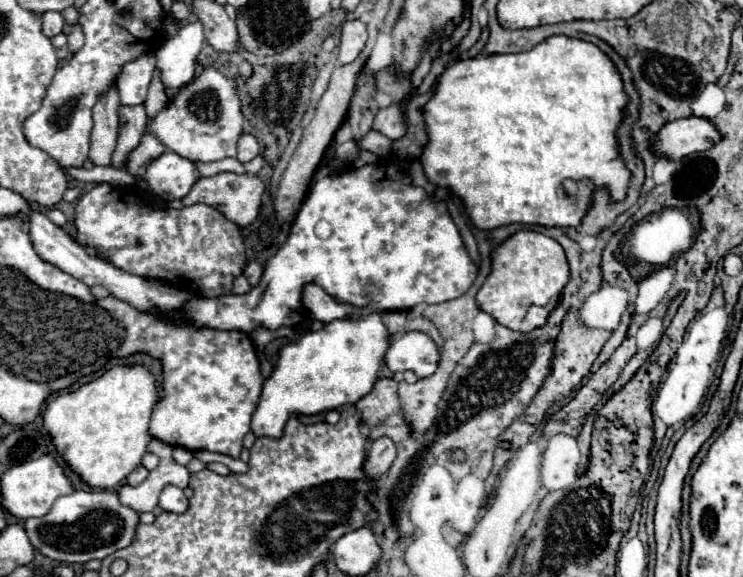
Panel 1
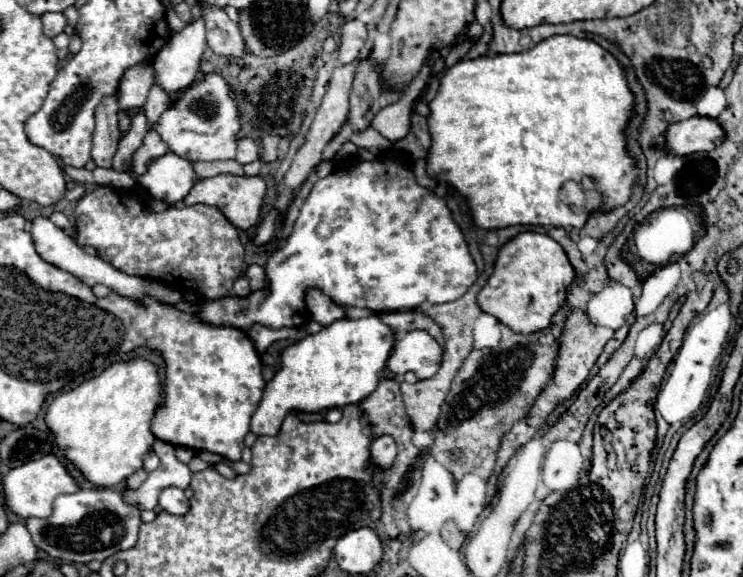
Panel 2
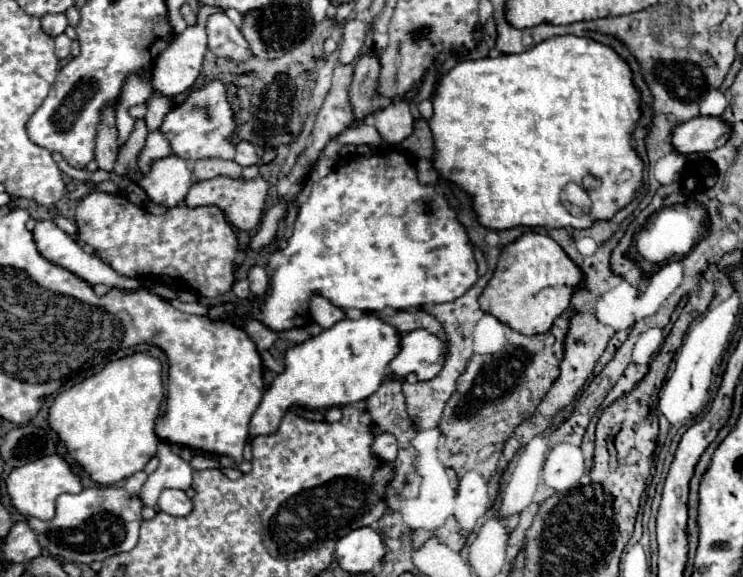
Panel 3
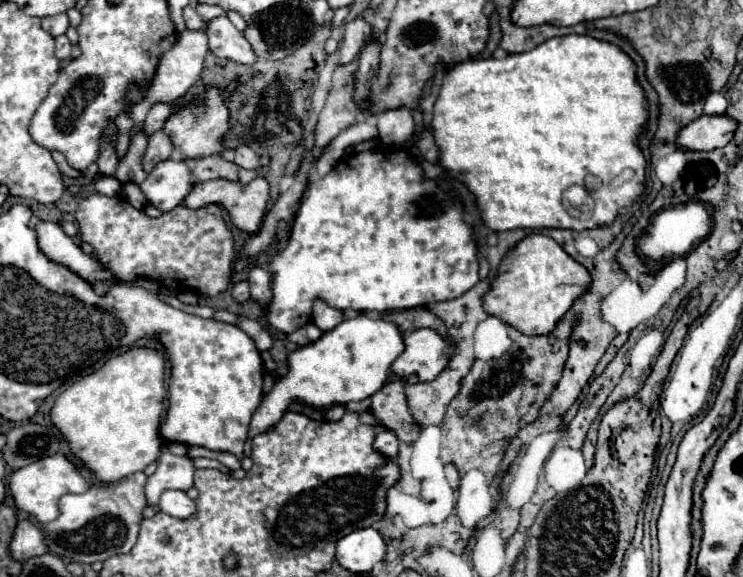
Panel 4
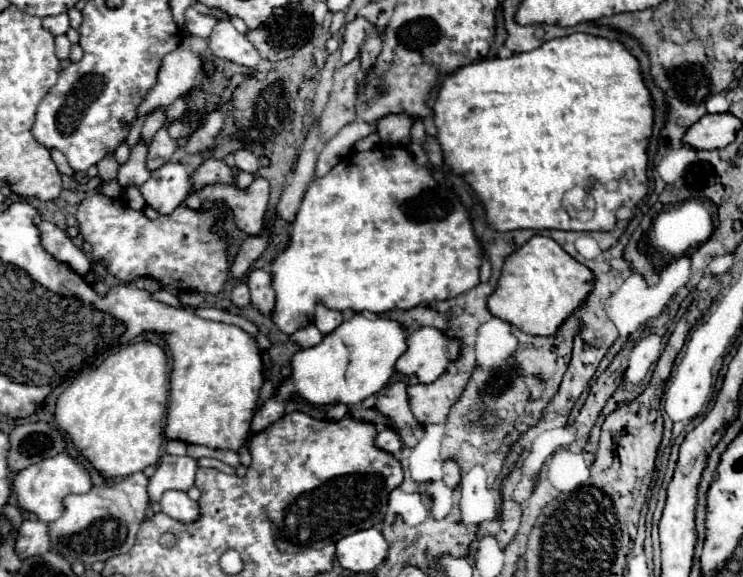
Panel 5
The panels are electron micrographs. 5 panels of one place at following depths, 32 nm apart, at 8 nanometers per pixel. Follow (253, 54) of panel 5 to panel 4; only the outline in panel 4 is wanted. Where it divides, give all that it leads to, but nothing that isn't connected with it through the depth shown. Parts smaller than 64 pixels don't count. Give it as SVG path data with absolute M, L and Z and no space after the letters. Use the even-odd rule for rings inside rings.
M216 16L210 20L208 40L210 52L218 58L228 58L240 64L252 64L258 60L244 34L236 30L236 26L226 16Z

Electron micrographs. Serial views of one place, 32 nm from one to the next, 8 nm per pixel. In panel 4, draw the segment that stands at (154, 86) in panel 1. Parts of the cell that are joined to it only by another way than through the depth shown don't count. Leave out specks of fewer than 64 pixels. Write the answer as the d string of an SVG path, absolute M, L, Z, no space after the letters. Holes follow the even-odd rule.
M152 104L150 112L144 120L144 132L154 134L156 130L160 130L164 126L168 116L170 116L170 104Z

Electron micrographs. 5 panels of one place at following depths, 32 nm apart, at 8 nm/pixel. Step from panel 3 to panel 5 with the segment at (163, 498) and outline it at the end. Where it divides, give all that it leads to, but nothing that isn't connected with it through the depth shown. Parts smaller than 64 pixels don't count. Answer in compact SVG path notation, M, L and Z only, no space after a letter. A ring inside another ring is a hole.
M168 490L164 492L162 500L160 500L160 506L162 506L162 512L172 516L174 520L180 520L180 522L194 522L198 518L198 502L190 500L186 496L186 492L180 492L180 490Z

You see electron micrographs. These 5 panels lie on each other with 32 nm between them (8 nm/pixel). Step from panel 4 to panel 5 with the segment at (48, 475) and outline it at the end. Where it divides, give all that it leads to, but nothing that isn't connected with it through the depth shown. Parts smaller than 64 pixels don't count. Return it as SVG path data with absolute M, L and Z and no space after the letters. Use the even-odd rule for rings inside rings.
M58 454L48 460L42 460L40 464L32 464L24 468L24 472L18 472L12 480L12 490L16 494L18 506L26 512L32 512L38 516L38 520L54 522L62 514L62 498L66 494L84 494L92 488L90 474L84 462L78 462L70 458L68 454Z

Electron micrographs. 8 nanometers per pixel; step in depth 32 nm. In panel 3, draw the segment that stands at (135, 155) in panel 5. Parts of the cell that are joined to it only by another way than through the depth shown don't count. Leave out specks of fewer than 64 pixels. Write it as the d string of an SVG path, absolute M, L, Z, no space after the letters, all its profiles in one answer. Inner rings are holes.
M144 118L136 120L134 122L134 130L130 132L128 140L124 142L124 146L118 150L118 158L116 158L116 164L114 164L114 172L116 174L126 174L126 176L130 176L132 180L138 182L138 178L142 174L138 174L138 170L136 170L136 156L144 146L146 134L148 134L148 128L146 128Z

